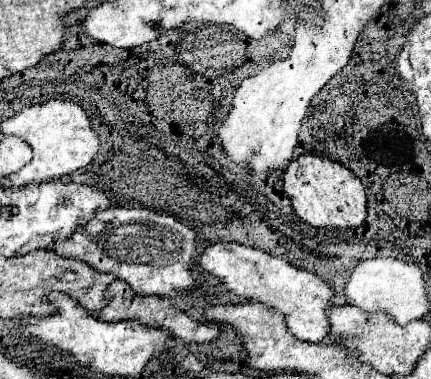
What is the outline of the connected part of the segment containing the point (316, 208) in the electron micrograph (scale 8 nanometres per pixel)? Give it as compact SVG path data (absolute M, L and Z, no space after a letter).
M313 155L295 159L283 177L285 193L299 219L317 229L357 229L367 217L367 197L361 181L341 163Z

